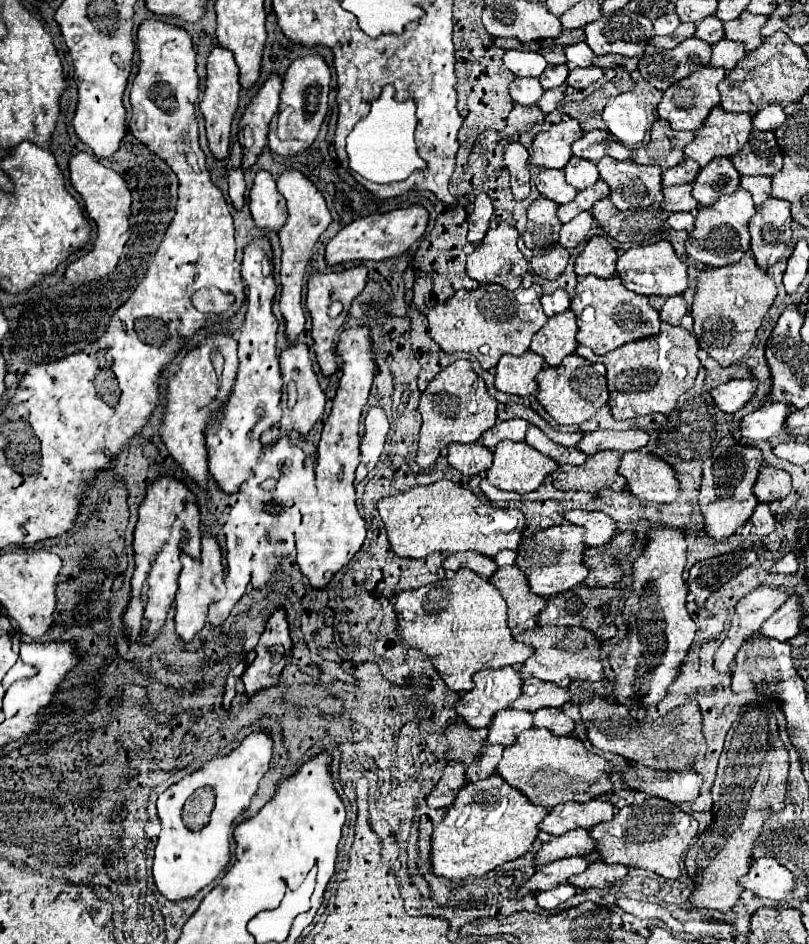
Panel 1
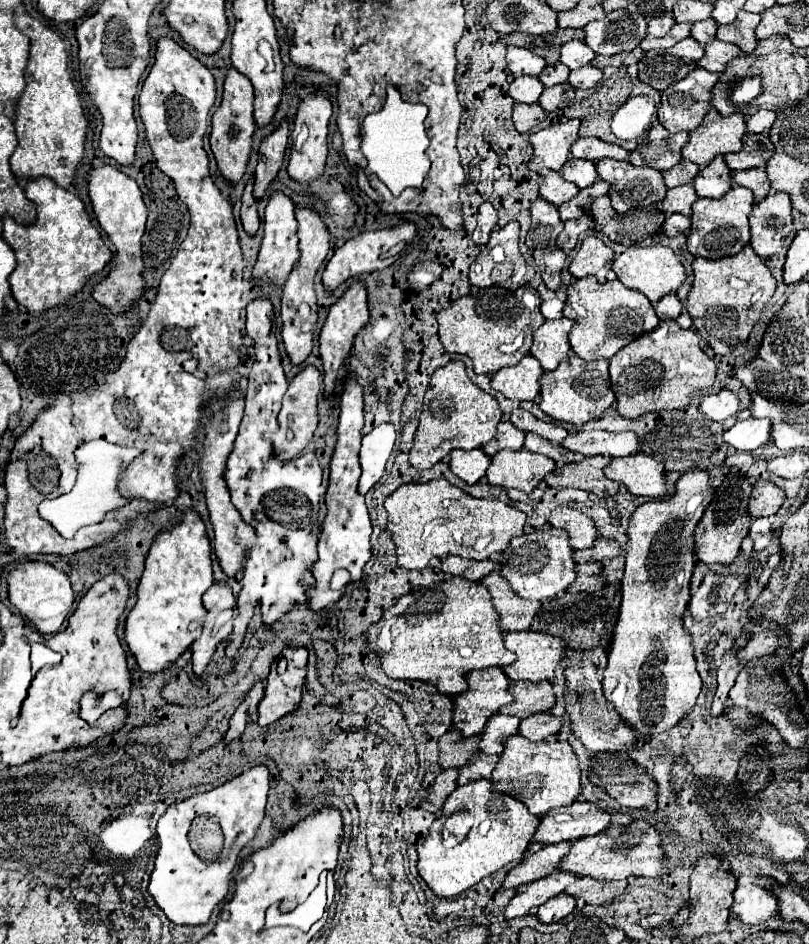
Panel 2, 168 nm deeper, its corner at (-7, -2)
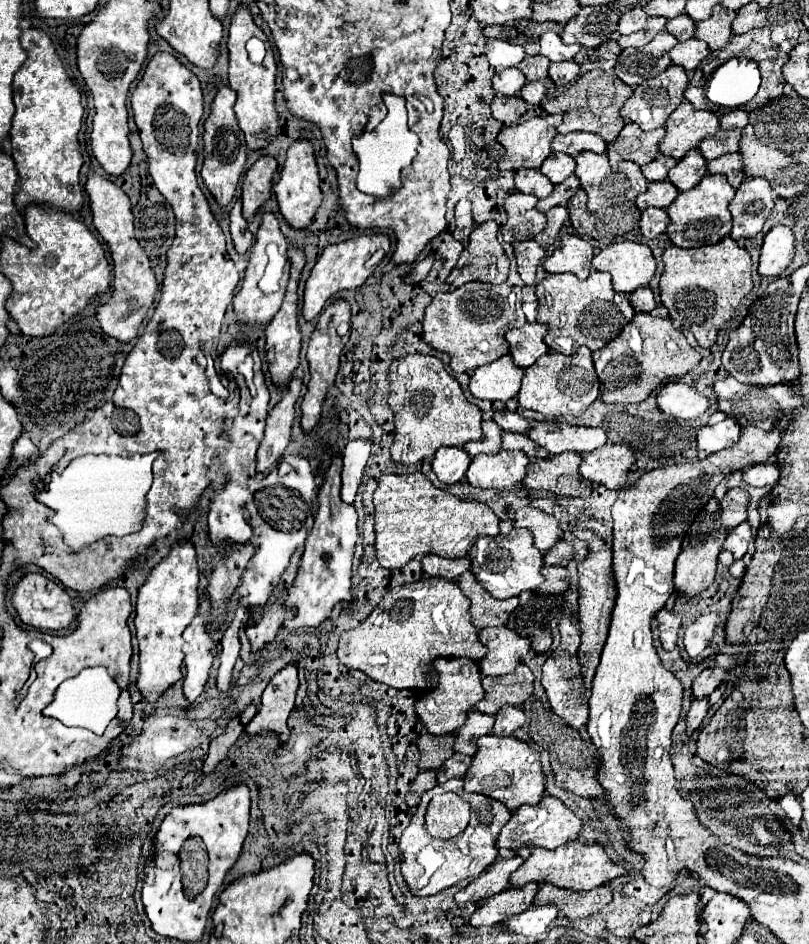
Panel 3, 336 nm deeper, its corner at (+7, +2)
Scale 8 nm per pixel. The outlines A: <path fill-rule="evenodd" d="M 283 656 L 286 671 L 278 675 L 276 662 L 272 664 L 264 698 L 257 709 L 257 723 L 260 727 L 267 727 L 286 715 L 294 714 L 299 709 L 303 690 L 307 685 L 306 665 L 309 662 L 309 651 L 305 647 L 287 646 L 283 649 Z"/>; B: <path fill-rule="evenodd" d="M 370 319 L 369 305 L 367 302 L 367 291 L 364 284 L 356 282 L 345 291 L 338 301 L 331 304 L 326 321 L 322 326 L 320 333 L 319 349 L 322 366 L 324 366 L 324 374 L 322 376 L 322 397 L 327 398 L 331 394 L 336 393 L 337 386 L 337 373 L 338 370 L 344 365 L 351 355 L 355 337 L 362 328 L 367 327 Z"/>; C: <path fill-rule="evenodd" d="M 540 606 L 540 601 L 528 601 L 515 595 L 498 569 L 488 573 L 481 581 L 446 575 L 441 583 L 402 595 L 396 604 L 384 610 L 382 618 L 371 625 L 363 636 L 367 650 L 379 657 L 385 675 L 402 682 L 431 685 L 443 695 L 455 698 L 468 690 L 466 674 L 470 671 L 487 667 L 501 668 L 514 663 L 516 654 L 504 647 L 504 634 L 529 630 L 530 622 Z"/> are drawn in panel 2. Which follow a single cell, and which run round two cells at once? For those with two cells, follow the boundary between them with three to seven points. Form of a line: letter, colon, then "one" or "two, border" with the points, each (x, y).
A: one
B: one
C: two, border (481, 581), (481, 584), (489, 593), (492, 607), (498, 616), (497, 624), (503, 634)

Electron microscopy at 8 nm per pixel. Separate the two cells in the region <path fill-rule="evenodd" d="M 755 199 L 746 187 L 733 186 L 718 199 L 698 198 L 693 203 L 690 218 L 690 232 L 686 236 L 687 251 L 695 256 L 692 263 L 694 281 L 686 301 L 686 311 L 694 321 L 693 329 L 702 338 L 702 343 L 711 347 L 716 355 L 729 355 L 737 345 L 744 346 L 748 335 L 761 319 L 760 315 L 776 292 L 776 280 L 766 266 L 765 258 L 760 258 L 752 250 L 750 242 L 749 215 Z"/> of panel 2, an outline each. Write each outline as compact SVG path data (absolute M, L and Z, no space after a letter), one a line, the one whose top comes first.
M733 186L718 199L698 198L689 215L690 232L685 243L687 251L706 259L722 259L740 253L750 242L749 215L754 202L752 191L742 186Z
M751 245L722 259L695 257L692 271L694 281L685 308L694 321L693 329L716 355L729 355L734 347L747 343L748 335L761 319L762 310L776 292L776 280L766 266L765 258L760 258Z

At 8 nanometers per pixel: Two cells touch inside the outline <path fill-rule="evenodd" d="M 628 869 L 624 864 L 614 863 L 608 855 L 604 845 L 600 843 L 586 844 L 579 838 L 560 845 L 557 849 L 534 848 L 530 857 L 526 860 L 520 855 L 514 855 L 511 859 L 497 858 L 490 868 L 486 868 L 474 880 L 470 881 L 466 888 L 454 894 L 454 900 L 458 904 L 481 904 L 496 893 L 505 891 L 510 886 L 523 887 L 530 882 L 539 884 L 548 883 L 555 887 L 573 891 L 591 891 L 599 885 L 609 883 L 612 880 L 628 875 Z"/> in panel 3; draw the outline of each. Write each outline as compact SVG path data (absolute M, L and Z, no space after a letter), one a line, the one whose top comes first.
M576 838L560 845L557 849L534 848L530 857L524 860L520 868L512 872L509 883L512 887L523 887L530 882L548 883L555 887L565 888L565 890L591 891L599 885L604 885L621 875L628 874L628 869L624 867L624 864L614 863L606 855L604 845L600 845L600 843L586 844Z
M514 855L511 859L497 858L490 868L486 868L474 880L470 881L466 888L454 894L454 900L458 904L481 904L496 893L501 893L511 886L509 883L512 872L520 868L525 859L520 855Z

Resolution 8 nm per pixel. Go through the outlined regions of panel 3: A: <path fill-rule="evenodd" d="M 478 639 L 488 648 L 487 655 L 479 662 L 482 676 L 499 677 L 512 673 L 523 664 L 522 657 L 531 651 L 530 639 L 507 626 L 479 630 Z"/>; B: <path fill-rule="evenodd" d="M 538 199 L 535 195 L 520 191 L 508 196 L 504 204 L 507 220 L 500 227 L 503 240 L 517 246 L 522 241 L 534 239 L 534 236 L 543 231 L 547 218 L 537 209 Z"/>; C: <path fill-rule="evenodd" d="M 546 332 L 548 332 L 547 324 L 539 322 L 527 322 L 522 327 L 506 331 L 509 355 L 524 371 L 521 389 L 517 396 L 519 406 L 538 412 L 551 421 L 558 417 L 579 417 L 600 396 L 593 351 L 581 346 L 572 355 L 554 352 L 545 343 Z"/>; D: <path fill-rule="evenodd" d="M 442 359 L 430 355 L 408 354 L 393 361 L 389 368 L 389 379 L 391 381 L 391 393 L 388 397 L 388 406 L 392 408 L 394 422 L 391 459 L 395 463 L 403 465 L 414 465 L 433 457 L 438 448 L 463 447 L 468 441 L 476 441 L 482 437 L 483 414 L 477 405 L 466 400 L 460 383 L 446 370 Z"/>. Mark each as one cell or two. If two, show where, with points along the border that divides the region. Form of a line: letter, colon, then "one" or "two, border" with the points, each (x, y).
A: one
B: one
C: two, border (550, 350), (542, 354), (523, 370)
D: one

